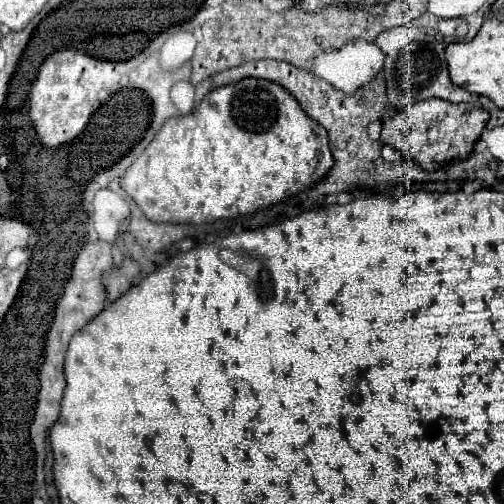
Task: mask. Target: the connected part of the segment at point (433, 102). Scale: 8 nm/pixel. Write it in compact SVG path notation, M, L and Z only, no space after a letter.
M427 99L387 119L383 123L381 143L403 151L425 171L437 171L445 163L467 159L481 131L485 129L487 121L489 121L489 113L481 109L473 109L471 105L447 103L443 99Z

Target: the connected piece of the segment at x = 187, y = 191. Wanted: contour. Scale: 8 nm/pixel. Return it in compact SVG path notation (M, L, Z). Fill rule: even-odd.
M243 79L243 81L237 81L233 85L219 87L219 89L211 91L191 115L181 115L181 117L167 119L163 129L153 139L153 143L127 169L127 173L121 179L121 187L137 203L137 207L143 211L143 215L147 219L151 219L153 223L191 223L191 225L201 225L201 223L215 223L219 219L235 219L235 217L249 215L249 213L255 213L259 209L267 209L271 205L277 205L285 197L297 195L297 193L313 187L319 179L323 179L323 175L327 175L327 171L331 167L333 167L333 155L331 155L331 149L327 145L325 129L319 123L315 123L311 117L305 115L305 111L299 107L299 103L295 103L295 99L289 95L289 91L279 87L279 85L275 85L275 83L263 81L263 79Z

